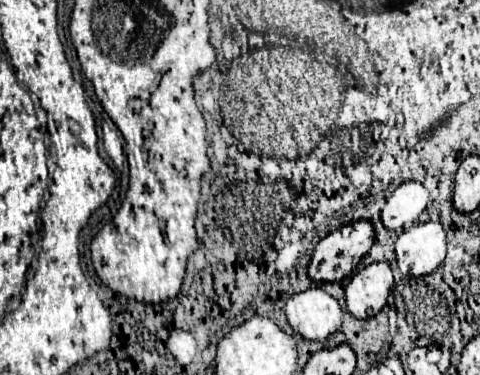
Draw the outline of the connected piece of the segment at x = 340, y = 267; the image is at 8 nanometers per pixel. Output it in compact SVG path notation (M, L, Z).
M357 220L343 228L333 230L329 236L325 236L315 246L315 252L313 252L313 258L309 264L309 278L313 282L339 282L343 278L347 278L353 272L353 268L359 264L359 260L371 250L373 236L375 236L373 226L367 220Z

